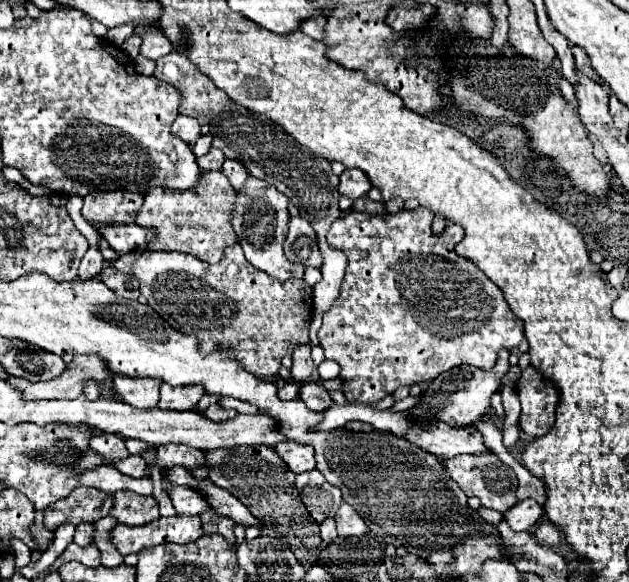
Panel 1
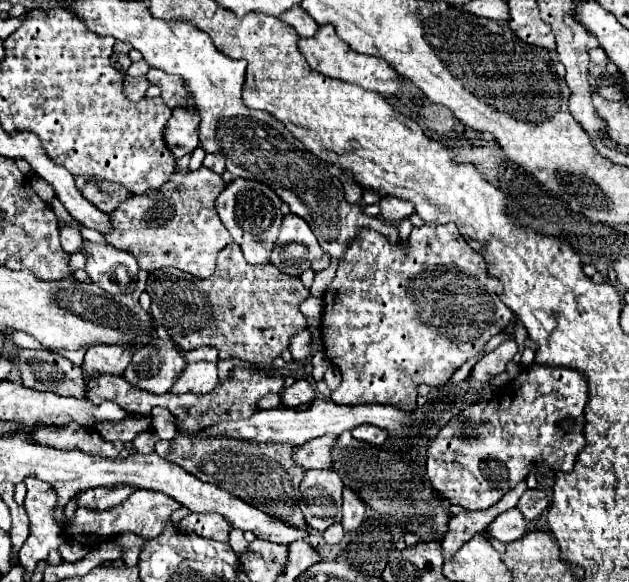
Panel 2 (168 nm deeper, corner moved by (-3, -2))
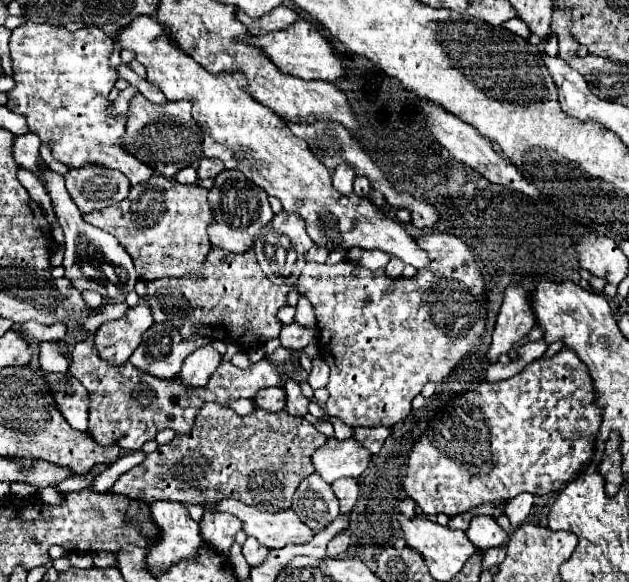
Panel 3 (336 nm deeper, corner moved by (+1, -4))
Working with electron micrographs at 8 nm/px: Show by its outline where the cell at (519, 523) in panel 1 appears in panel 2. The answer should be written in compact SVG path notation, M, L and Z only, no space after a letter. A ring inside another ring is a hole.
M508 509L500 513L486 529L486 535L502 541L502 543L512 543L520 539L526 533L526 519L518 509Z

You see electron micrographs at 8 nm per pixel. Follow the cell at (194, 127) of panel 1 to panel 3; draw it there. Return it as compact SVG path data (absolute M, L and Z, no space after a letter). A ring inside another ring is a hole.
M136 95L130 101L124 145L140 161L154 167L160 175L172 179L180 169L196 165L202 157L202 139L196 121L190 115L192 105L188 101L170 101L166 105L150 103L144 95Z

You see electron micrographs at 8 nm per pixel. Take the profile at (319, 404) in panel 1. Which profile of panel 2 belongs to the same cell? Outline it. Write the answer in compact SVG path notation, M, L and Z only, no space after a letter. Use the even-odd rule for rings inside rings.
M298 379L294 385L280 391L282 407L302 407L314 399L314 389L306 379Z

